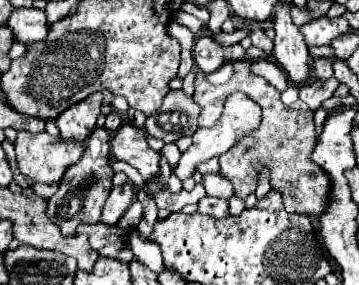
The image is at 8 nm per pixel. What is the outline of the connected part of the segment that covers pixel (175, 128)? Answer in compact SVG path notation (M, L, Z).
M169 90L159 110L147 116L145 130L149 136L169 144L181 136L195 134L195 130L199 128L197 116L197 104L191 98L187 98L183 90Z

